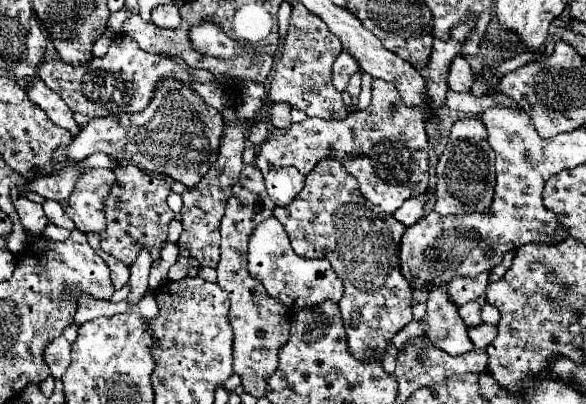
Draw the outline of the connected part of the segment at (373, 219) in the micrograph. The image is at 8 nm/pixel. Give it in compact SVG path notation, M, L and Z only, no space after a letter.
M334 159L320 161L314 171L306 175L306 185L296 201L282 209L274 209L274 217L278 217L278 221L284 225L298 255L310 259L328 259L338 277L346 283L338 305L342 311L350 351L362 359L366 347L376 347L384 353L388 341L406 323L412 321L412 287L404 273L400 273L400 241L406 227L400 225L392 215L384 213L380 207L368 203L358 189L358 181L348 171L344 171L342 163Z

